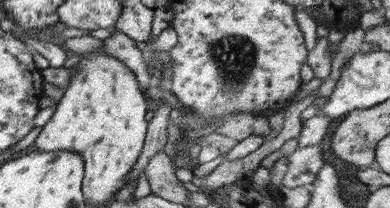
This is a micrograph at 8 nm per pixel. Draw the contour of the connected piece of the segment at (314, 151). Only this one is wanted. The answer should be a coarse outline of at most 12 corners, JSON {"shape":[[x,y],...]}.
{"shape":[[321,142],[297,147],[282,177],[287,189],[308,186],[322,166]]}

